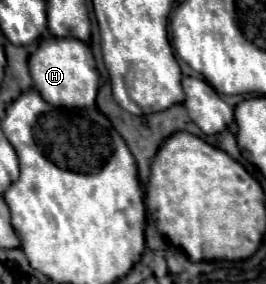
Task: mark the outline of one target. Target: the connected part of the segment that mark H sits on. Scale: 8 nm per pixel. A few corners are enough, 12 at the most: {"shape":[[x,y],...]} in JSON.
{"shape":[[46,37],[30,55],[34,89],[58,107],[94,107],[86,43]]}

